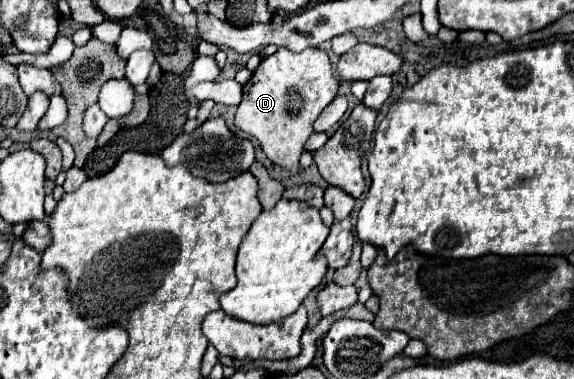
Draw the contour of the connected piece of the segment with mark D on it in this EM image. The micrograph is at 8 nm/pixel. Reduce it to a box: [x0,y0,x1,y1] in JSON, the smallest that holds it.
[235,47,341,173]

